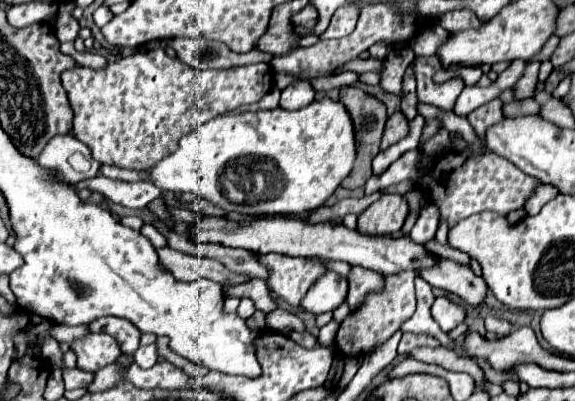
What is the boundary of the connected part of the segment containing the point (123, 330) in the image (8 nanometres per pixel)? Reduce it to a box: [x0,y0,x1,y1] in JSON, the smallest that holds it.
[90,316,140,356]

